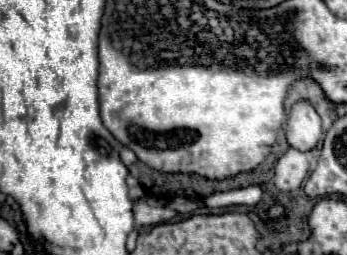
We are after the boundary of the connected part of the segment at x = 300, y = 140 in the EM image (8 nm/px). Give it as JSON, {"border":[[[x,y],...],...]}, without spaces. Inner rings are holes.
{"border":[[[297,102],[285,124],[285,136],[295,150],[313,150],[321,138],[321,118],[309,102]]]}

